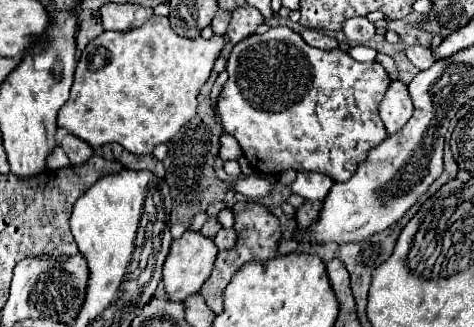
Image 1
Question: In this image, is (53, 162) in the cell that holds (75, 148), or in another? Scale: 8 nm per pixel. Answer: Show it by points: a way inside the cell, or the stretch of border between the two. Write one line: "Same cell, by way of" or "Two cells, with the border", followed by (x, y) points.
Two cells, with the border (58, 145), (64, 150), (64, 153), (66, 153), (67, 158), (70, 160), (71, 164)

